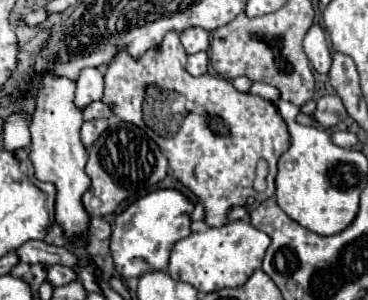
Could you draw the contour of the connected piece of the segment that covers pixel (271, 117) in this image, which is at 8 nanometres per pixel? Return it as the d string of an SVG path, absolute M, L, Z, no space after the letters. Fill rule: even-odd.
M174 31L164 37L160 49L150 49L140 61L120 51L106 69L102 101L114 105L114 115L134 123L158 143L172 175L204 205L208 227L226 225L232 207L244 207L246 199L256 193L254 177L260 159L268 161L268 177L266 191L256 193L256 201L274 197L276 163L290 147L290 135L278 109L258 95L238 93L228 79L208 73L192 77L186 71L186 51ZM176 99L182 99L182 111L174 107Z

